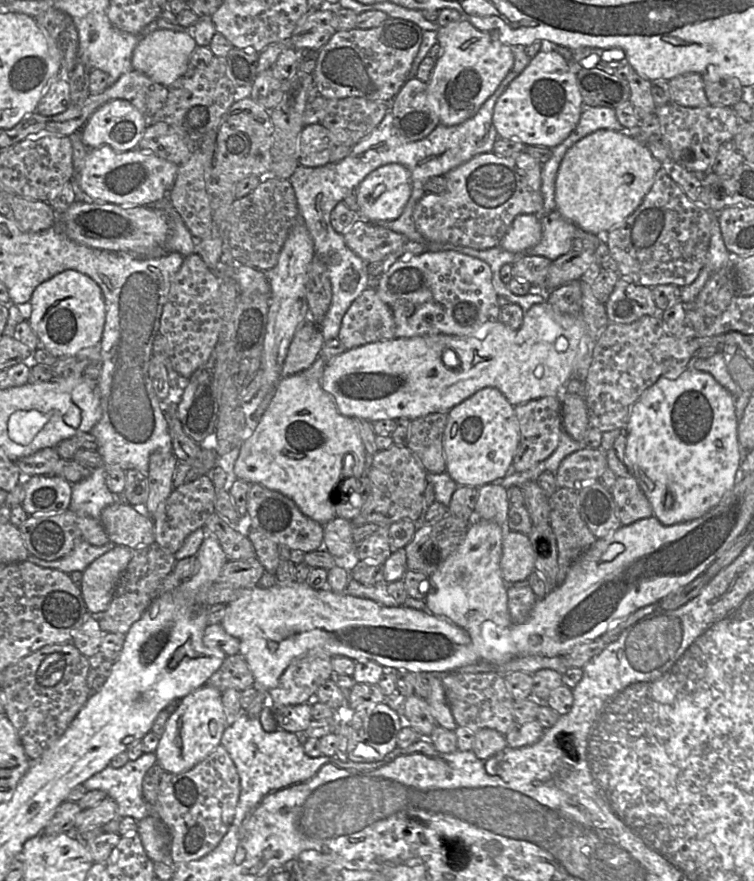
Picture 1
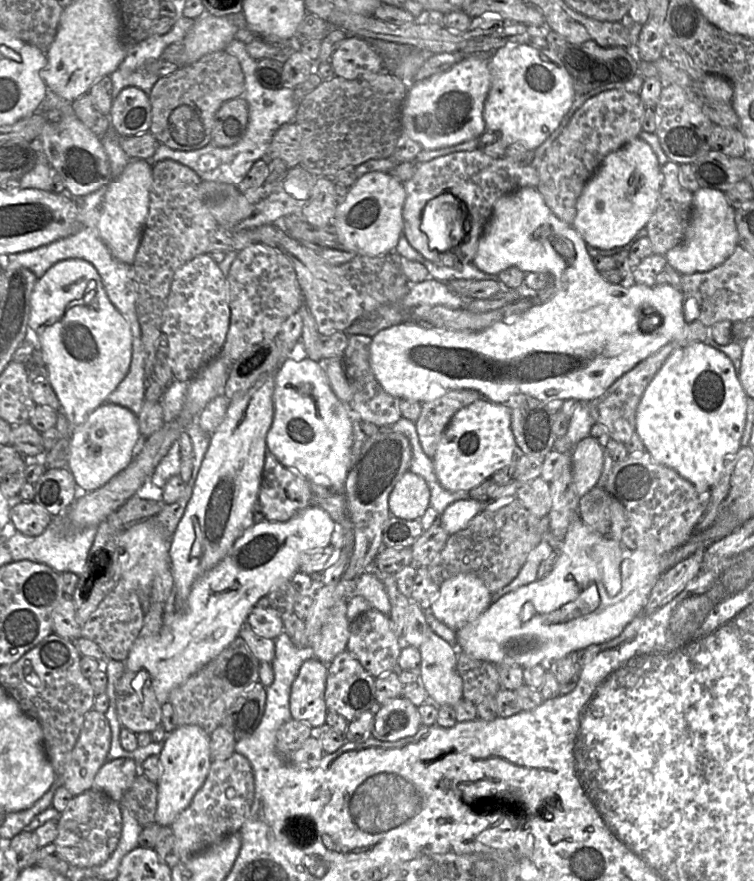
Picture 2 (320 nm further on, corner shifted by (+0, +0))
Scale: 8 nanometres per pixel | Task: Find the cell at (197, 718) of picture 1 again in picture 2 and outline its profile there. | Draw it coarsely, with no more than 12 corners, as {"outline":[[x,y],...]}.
{"outline":[[168,733],[159,754],[155,823],[170,827],[203,786],[210,735]]}

